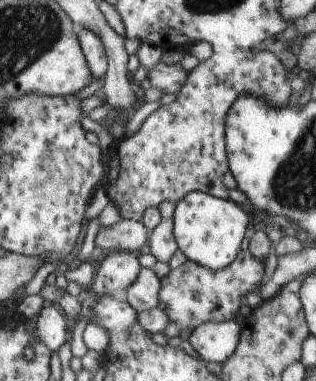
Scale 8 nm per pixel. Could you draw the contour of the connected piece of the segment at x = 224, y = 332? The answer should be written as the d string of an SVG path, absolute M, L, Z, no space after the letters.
M234 320L204 322L193 328L187 341L204 363L215 361L221 364L238 343L239 326Z

